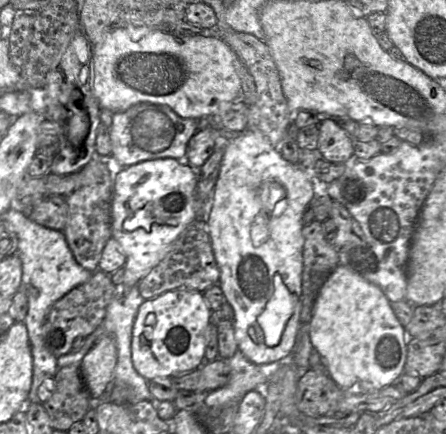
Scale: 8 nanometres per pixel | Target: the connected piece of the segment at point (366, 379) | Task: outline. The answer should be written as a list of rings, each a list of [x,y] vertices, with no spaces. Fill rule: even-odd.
[[[338,265],[319,290],[308,333],[314,349],[327,363],[329,376],[343,390],[378,390],[395,383],[404,372],[408,335],[391,302],[377,285],[345,266]]]

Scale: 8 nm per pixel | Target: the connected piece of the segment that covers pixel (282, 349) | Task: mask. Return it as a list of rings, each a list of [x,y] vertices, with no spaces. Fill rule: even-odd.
[[[245,130],[226,145],[206,225],[220,272],[218,285],[234,312],[233,328],[238,350],[254,364],[268,364],[292,356],[301,338],[303,213],[315,197],[308,172],[302,166],[286,161],[260,131]],[[273,182],[281,184],[286,191],[287,205],[280,216],[267,211]]]

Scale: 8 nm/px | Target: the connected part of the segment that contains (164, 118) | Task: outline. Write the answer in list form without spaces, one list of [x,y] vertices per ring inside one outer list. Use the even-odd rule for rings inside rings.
[[[137,103],[125,111],[113,113],[109,129],[110,156],[119,169],[153,159],[173,158],[183,161],[188,142],[196,131],[197,120],[194,118],[183,118],[166,105]]]

